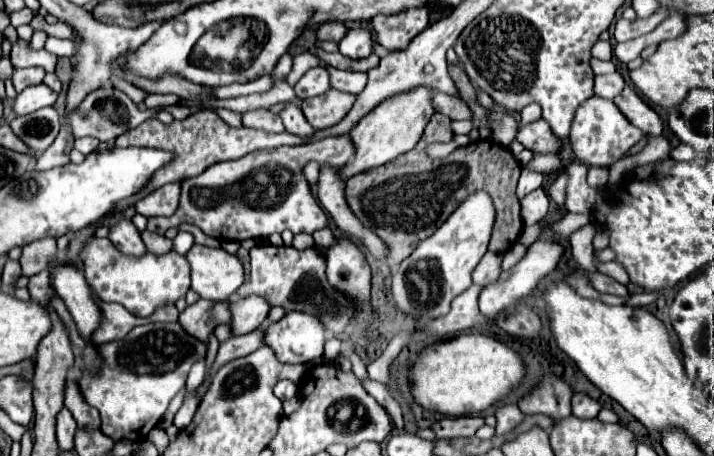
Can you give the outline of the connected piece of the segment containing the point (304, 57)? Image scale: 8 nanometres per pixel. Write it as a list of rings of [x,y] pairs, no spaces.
[[[300,53],[298,55],[298,59],[294,59],[294,65],[292,65],[292,71],[288,73],[288,83],[290,85],[294,85],[300,77],[302,77],[302,73],[304,71],[308,71],[310,67],[316,67],[316,65],[320,65],[320,59],[314,55],[314,53]]]

